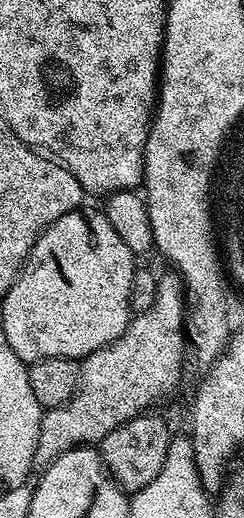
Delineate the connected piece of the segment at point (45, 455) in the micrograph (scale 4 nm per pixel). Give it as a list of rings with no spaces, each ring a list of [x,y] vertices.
[[[176,273],[162,274],[157,281],[155,305],[147,309],[147,313],[133,315],[125,331],[115,341],[111,341],[103,349],[86,355],[81,363],[81,384],[77,391],[63,405],[50,407],[41,416],[39,425],[39,441],[35,449],[34,464],[44,469],[55,457],[67,453],[76,447],[100,444],[107,433],[111,433],[119,425],[131,421],[136,415],[146,414],[152,403],[160,401],[164,395],[169,395],[177,387],[181,379],[181,370],[187,359],[187,340],[185,338],[185,312],[187,310],[187,296]]]

